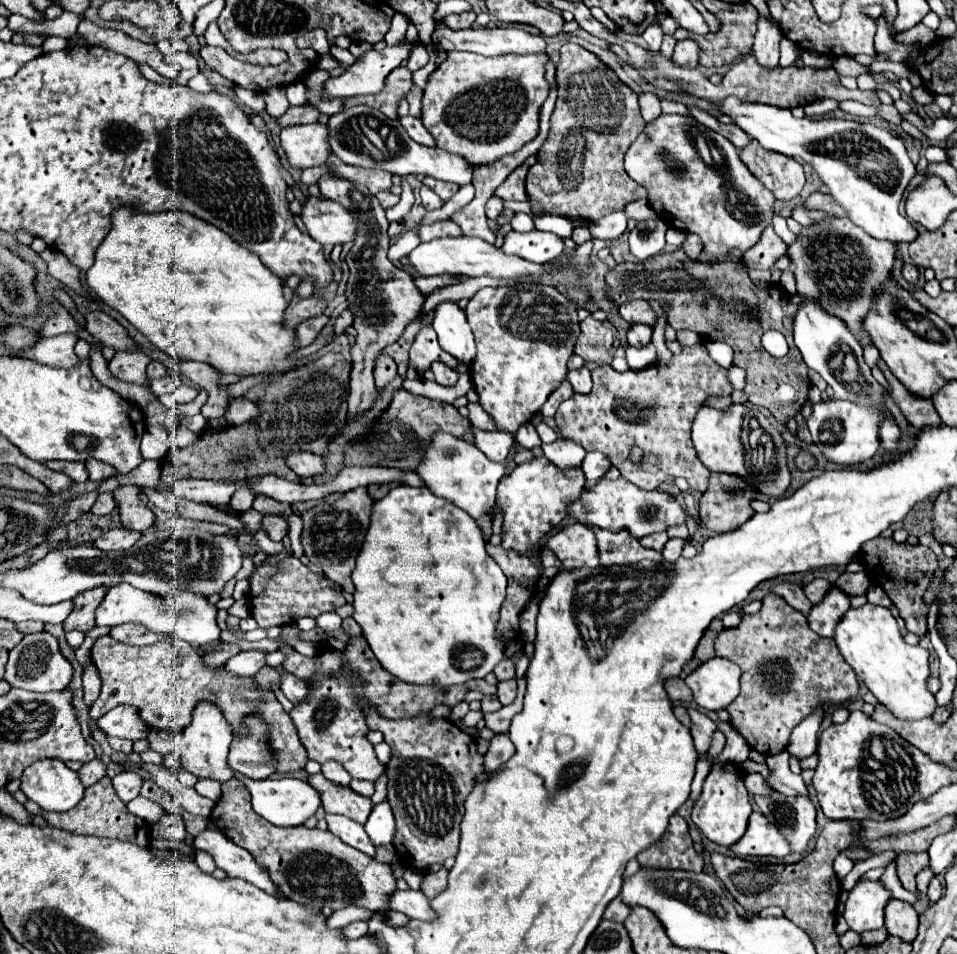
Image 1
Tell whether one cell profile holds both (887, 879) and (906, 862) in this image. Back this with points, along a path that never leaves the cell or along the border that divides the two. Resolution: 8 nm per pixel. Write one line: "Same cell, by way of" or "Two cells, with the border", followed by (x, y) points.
Two cells, with the border (895, 860), (897, 862), (897, 875), (899, 876), (899, 879), (901, 880), (903, 887), (907, 889), (907, 891), (915, 892)

